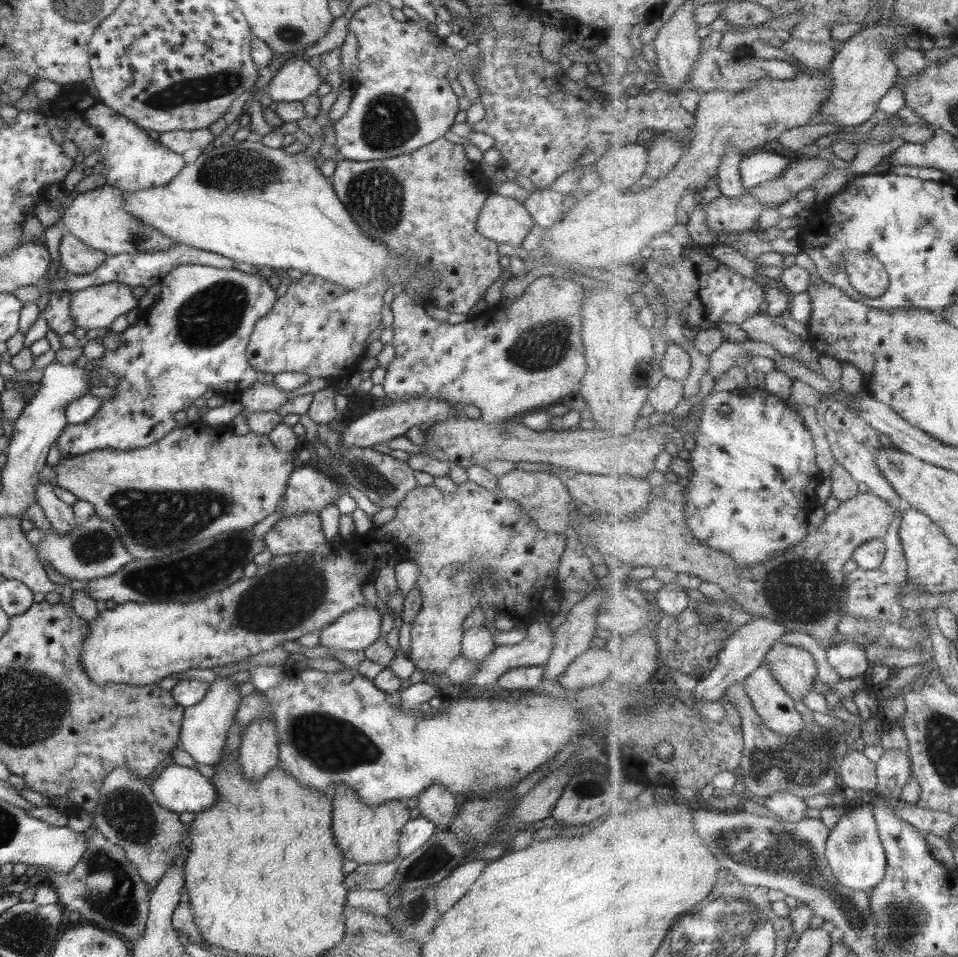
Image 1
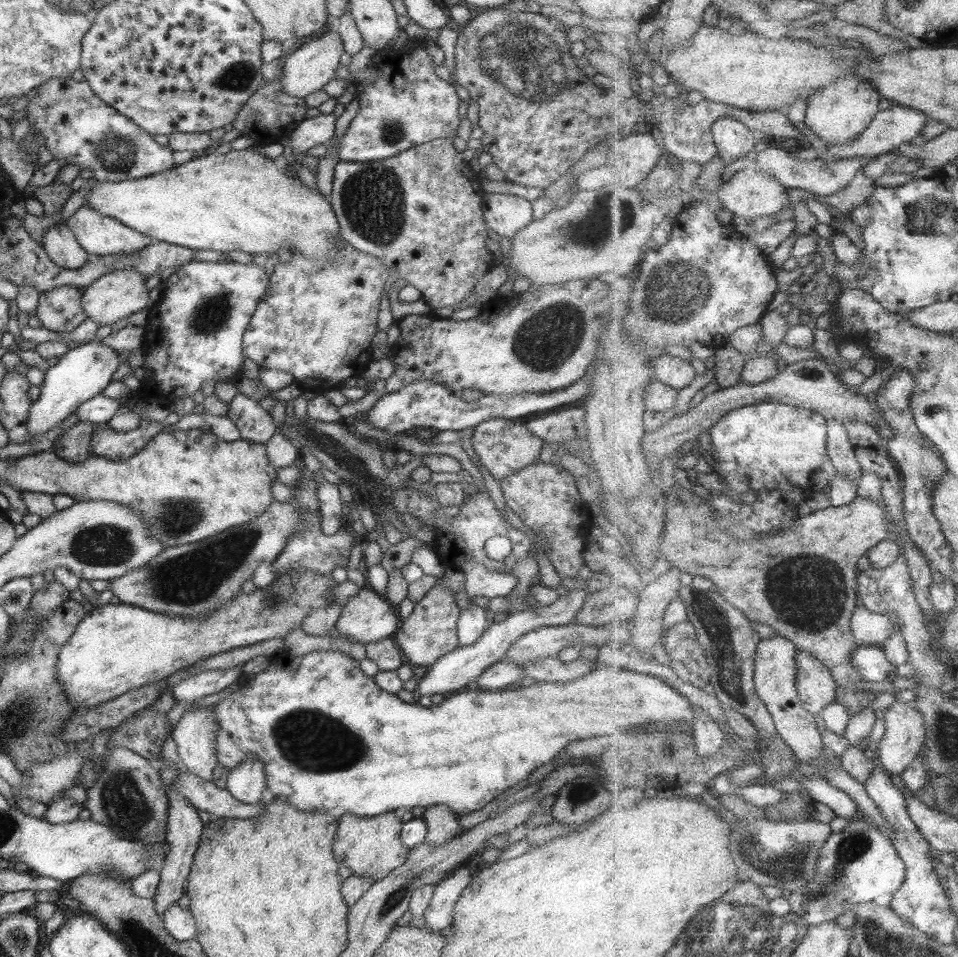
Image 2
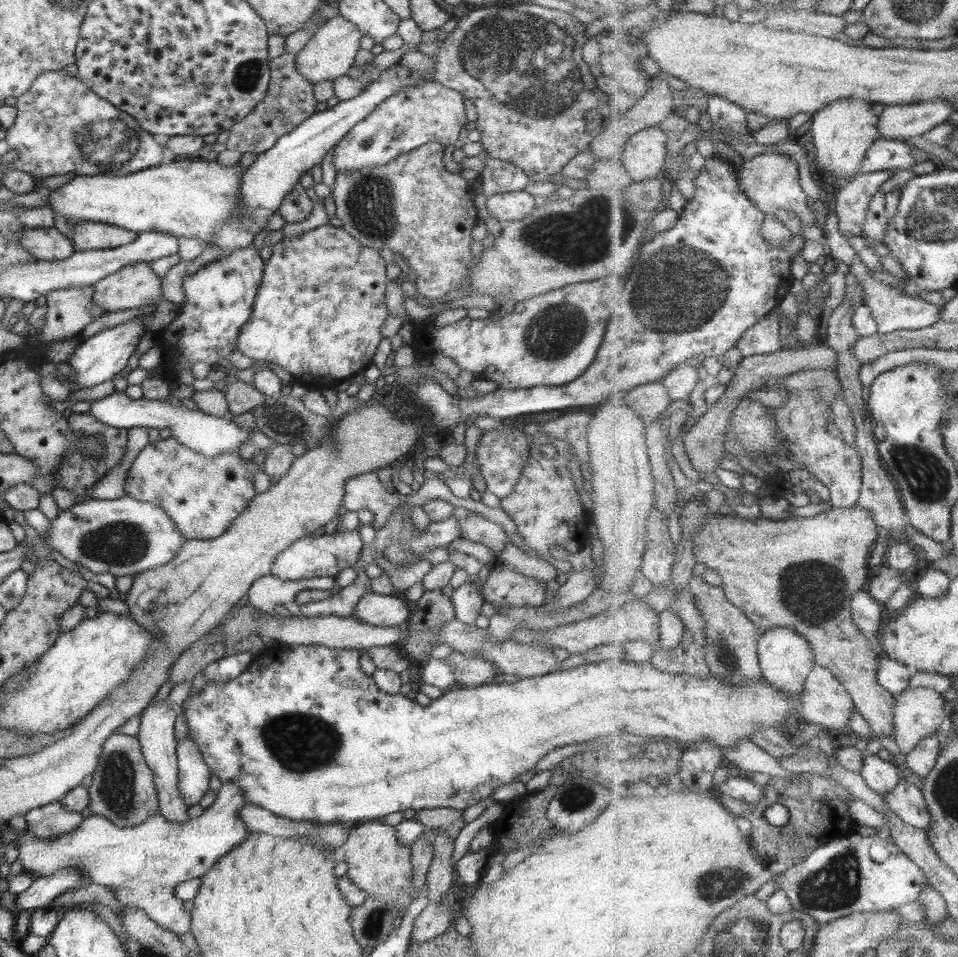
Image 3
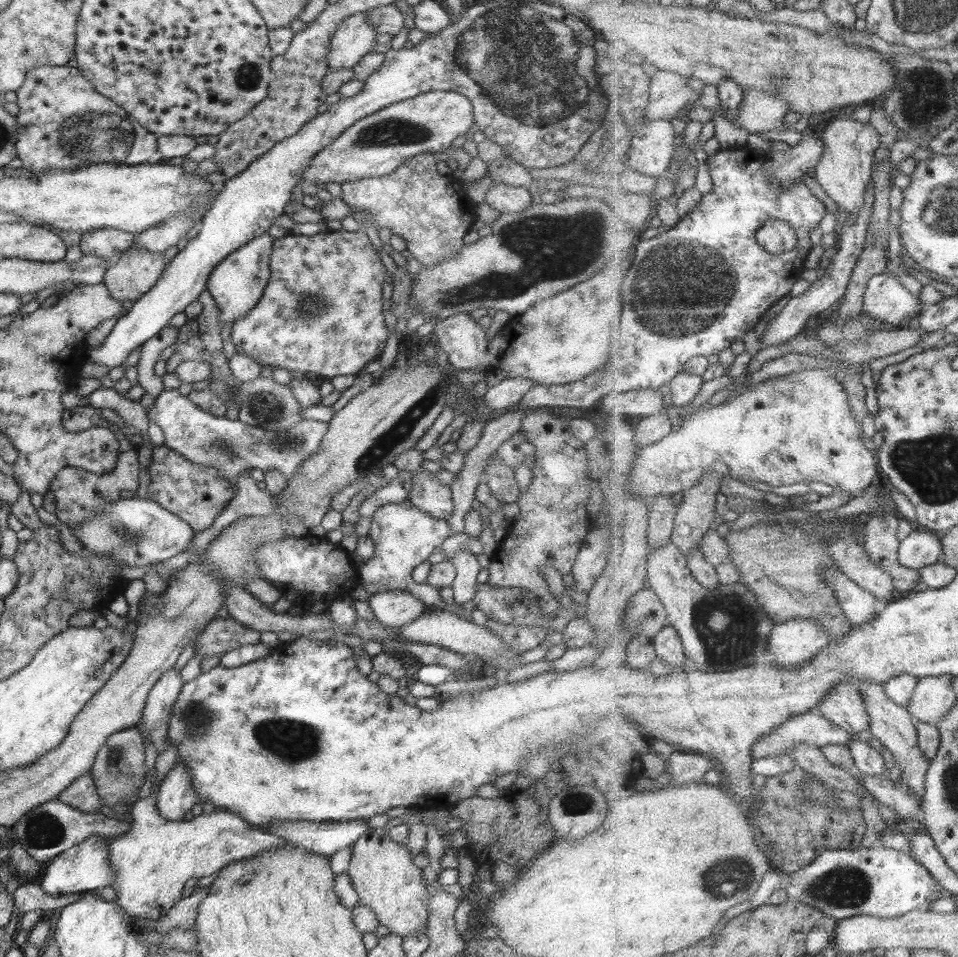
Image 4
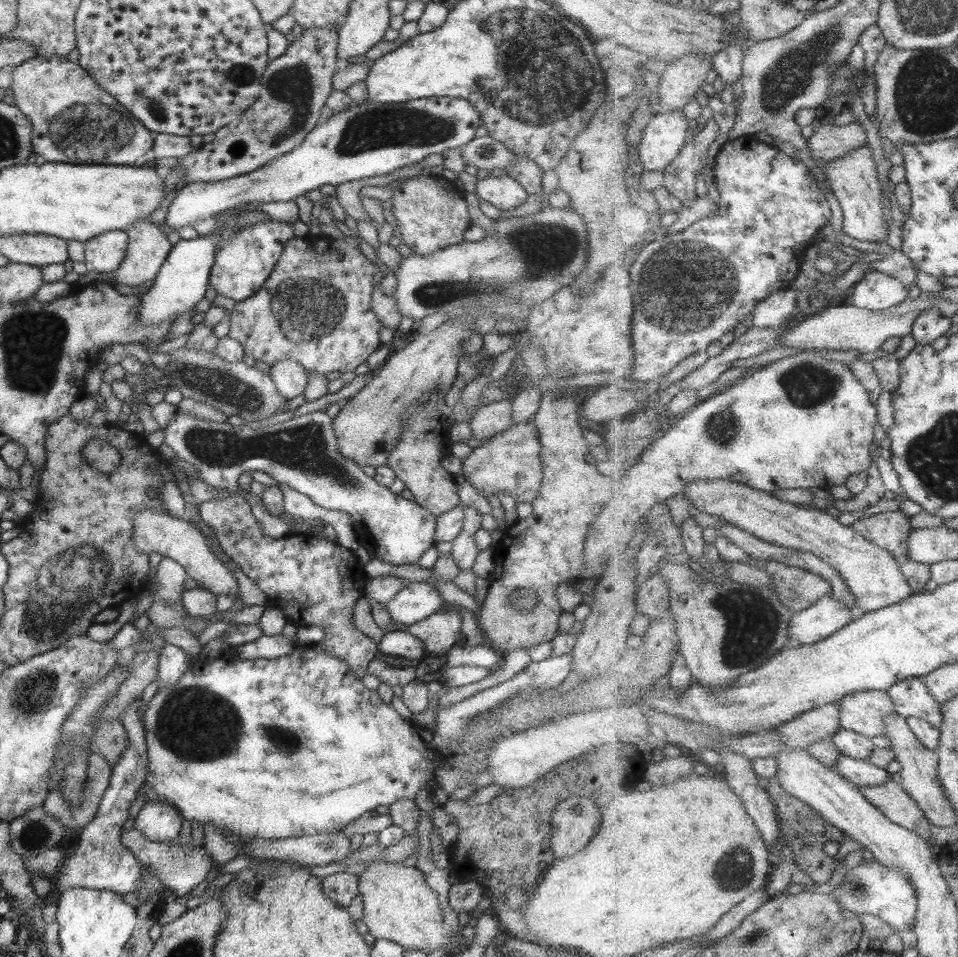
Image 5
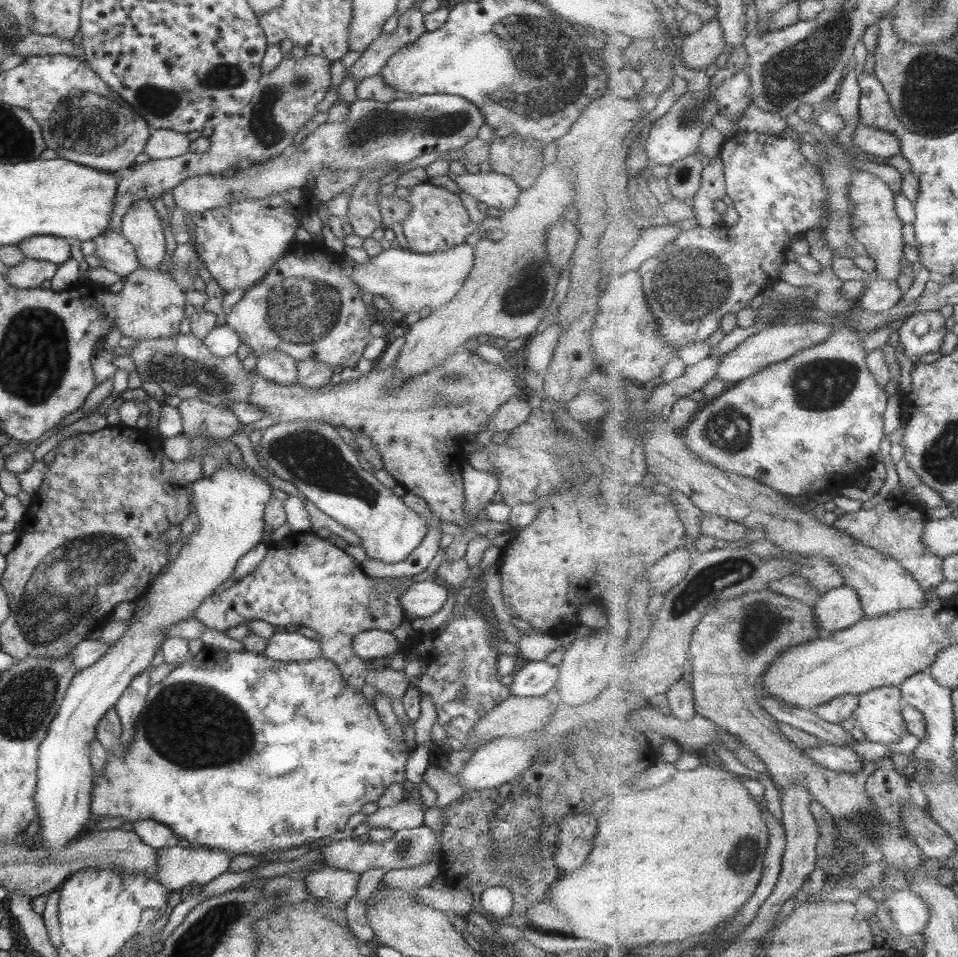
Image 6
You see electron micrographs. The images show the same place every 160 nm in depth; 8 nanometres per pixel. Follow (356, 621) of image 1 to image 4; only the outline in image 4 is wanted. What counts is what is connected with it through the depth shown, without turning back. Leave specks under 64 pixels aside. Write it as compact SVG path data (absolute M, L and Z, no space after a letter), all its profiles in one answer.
M399 590L379 591L370 595L365 604L371 609L373 618L387 628L409 624L414 618L429 611L429 607L410 593Z

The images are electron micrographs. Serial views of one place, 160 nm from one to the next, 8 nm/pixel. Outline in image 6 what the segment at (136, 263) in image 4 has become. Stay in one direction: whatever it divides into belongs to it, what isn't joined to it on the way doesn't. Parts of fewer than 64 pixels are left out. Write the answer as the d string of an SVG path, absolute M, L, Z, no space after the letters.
M142 198L130 205L121 218L120 234L133 247L140 268L157 269L157 264L163 262L165 239L149 199Z

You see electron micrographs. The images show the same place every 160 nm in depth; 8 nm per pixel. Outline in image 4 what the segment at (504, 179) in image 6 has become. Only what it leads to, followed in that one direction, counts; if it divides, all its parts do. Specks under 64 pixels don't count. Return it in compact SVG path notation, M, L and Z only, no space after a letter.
M492 184L486 192L487 206L500 213L516 213L530 207L531 198L527 187Z

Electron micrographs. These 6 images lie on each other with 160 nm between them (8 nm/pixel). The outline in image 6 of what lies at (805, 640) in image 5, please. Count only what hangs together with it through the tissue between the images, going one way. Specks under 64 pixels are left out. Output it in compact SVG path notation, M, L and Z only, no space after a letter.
M846 585L821 595L814 608L817 625L827 634L849 629L866 616L860 594Z

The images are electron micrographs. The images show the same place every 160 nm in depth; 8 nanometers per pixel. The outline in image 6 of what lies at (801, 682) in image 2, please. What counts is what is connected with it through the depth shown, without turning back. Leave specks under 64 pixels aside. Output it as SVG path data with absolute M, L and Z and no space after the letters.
M887 686L876 688L861 695L859 708L851 715L851 718L841 722L854 737L855 741L877 742L881 744L893 744L899 742L901 737L908 732L908 724L904 719L904 694L900 686Z

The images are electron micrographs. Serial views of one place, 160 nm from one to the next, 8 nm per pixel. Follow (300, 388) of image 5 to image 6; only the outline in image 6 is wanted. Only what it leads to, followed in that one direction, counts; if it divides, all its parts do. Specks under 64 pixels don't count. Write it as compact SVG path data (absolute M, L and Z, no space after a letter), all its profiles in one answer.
M268 350L255 355L255 370L261 378L272 380L275 384L296 384L296 362L291 356L277 350Z

